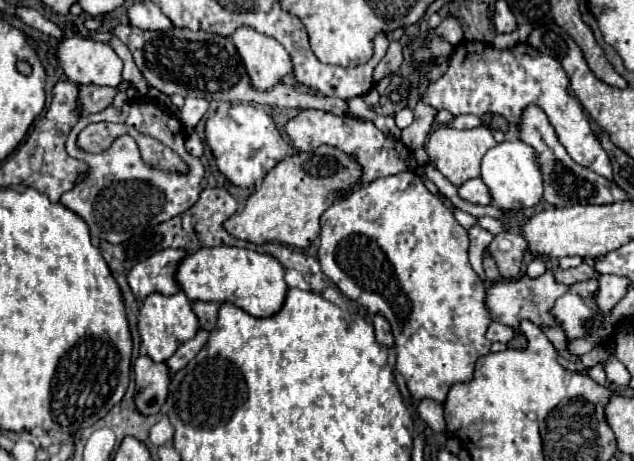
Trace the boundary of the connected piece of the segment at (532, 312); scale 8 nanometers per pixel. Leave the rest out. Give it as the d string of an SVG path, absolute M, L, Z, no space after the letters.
M547 269L537 279L531 279L529 275L523 275L523 277L513 279L513 281L505 281L505 279L493 281L487 287L485 305L487 305L493 321L501 321L503 325L509 325L515 333L521 333L519 331L519 323L523 319L529 319L529 321L533 321L539 327L561 327L561 325L557 325L557 321L553 321L553 315L549 313L549 309L553 309L557 297L561 297L567 291L577 293L579 297L585 297L585 301L593 301L593 309L599 309L595 305L595 299L593 299L593 293L597 293L597 289L599 289L599 281L597 279L587 279L587 281L579 281L579 283L573 283L573 285L563 285L563 283L555 281L553 269Z

